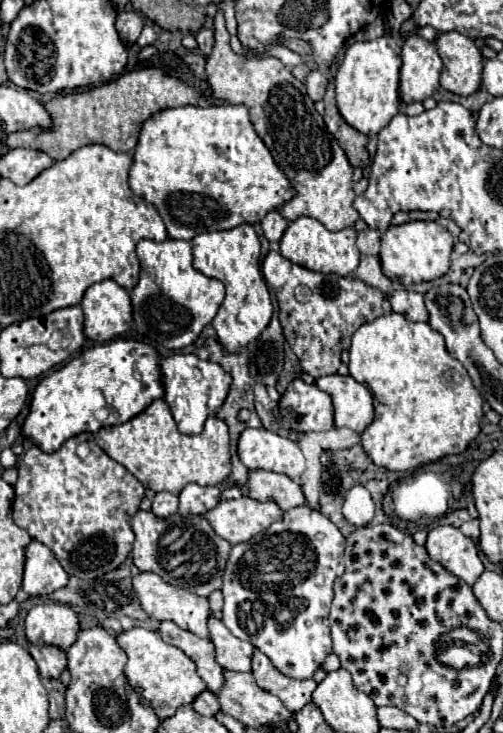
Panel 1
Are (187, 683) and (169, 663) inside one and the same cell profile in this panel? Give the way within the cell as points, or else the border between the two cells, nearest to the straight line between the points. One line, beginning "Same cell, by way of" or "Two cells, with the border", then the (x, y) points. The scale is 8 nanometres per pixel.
Same cell, by way of (178, 671)

